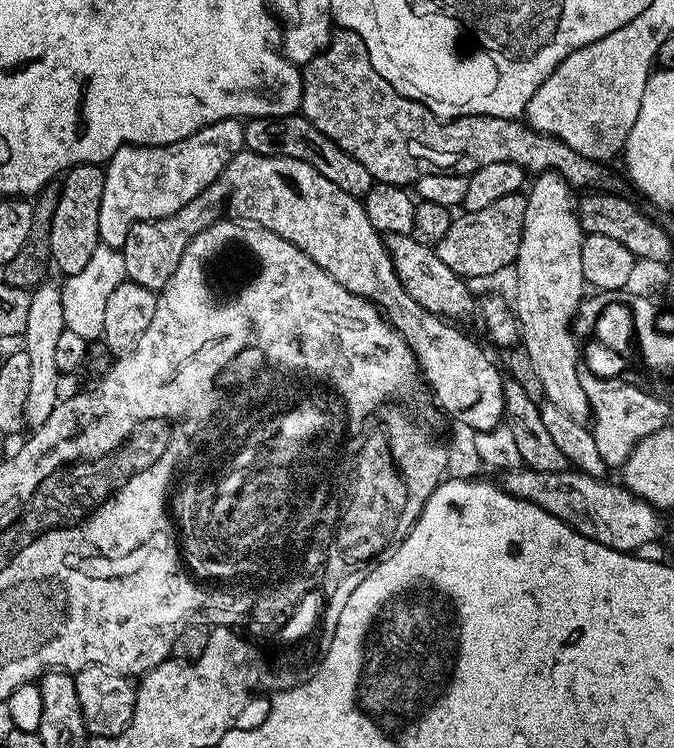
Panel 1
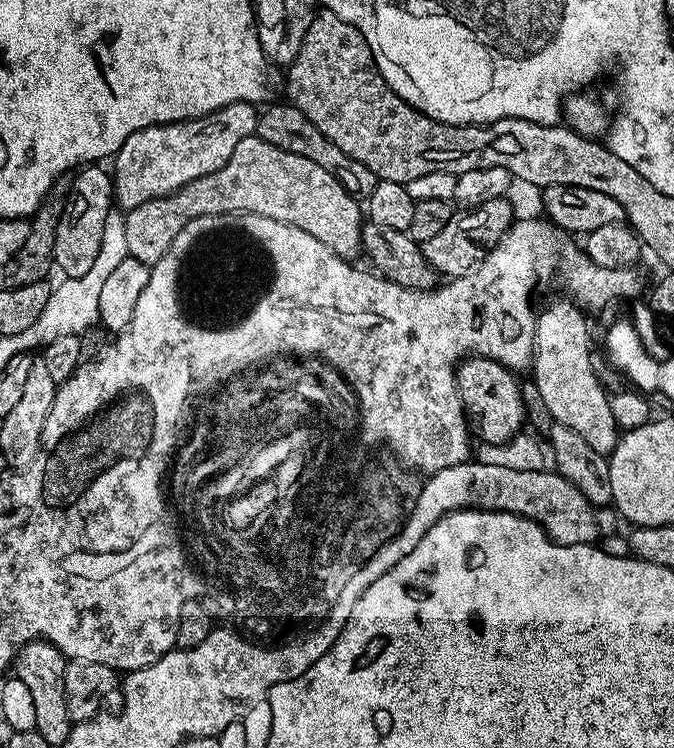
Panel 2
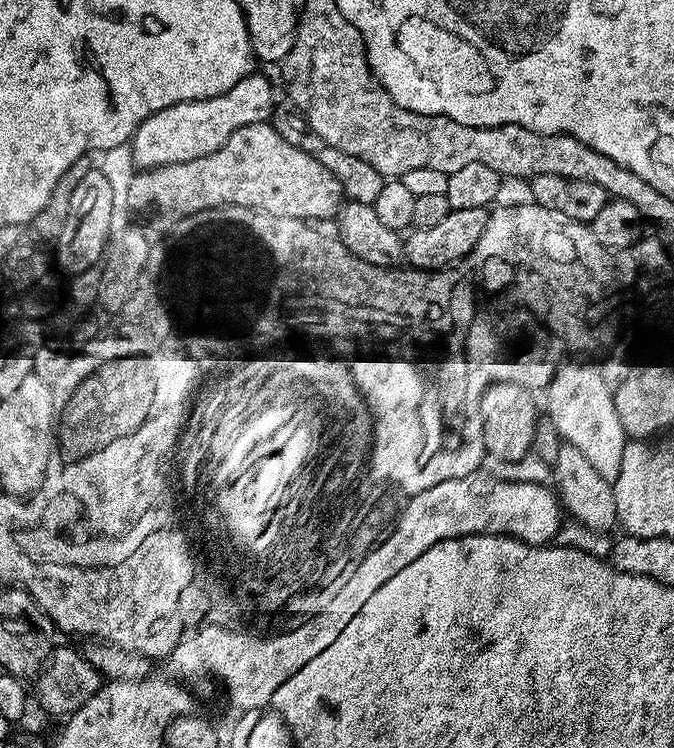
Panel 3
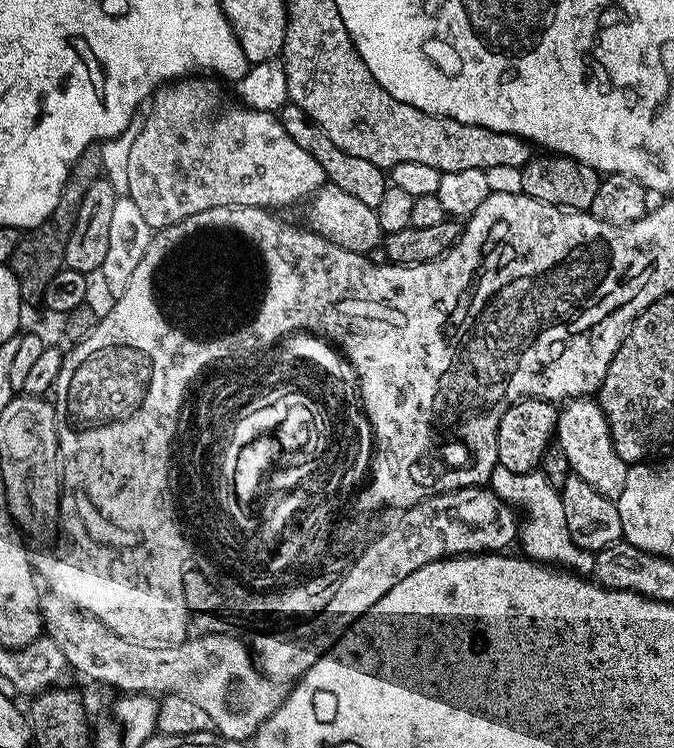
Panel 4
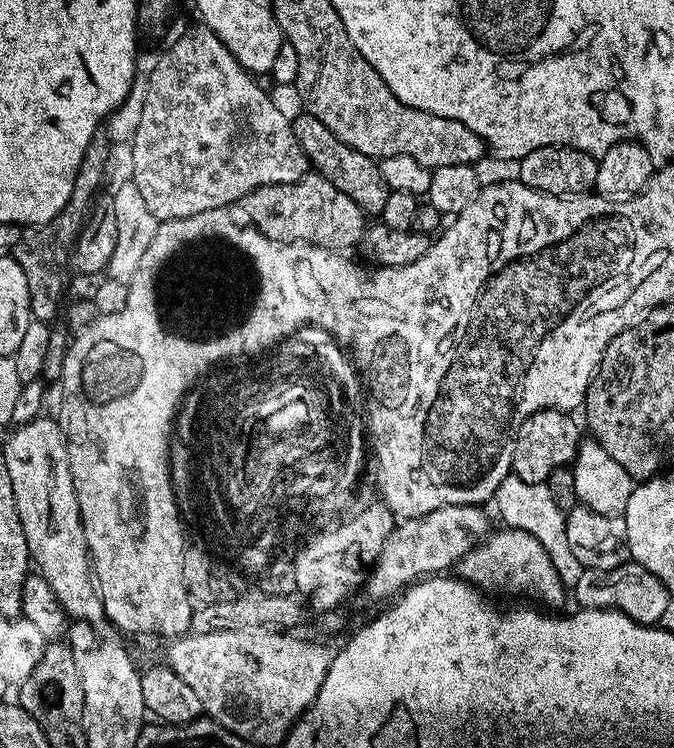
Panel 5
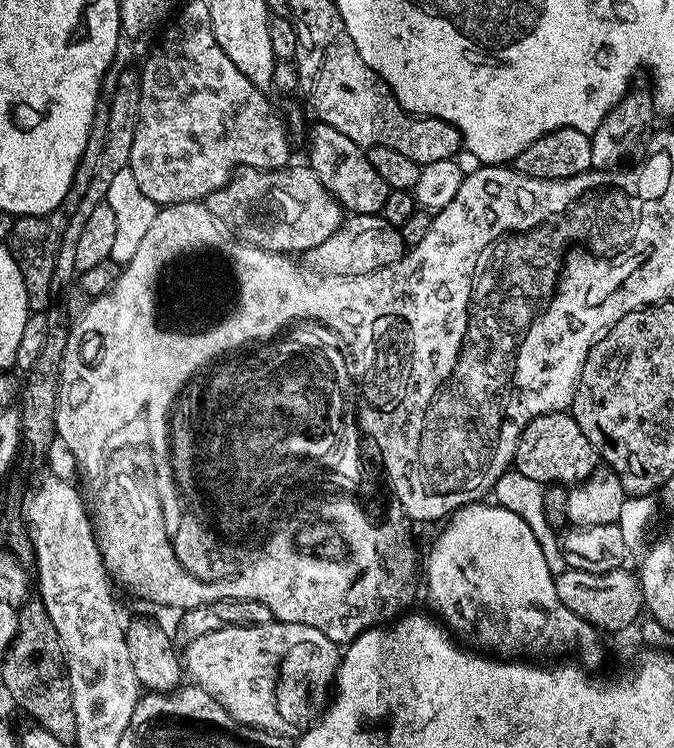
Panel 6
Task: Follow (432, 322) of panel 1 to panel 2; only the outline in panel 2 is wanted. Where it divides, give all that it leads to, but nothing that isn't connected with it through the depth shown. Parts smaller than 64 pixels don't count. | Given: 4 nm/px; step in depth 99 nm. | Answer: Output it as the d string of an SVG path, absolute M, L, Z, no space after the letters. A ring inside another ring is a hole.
M255 134L242 138L230 154L230 162L194 182L179 188L168 196L153 196L144 200L142 206L127 209L126 246L131 259L146 265L153 265L166 254L170 242L194 218L227 212L257 212L266 218L298 226L306 234L314 234L335 256L356 258L360 256L362 245L362 208L357 197L352 196L336 181L334 174L326 174L322 166L302 158L302 154L290 154L270 146L262 137ZM474 356L465 359L456 369L456 388L460 391L460 401L464 407L464 415L468 417L471 431L476 432L479 438L486 444L501 444L510 438L514 438L526 424L526 413L524 411L524 399L520 393L521 381L515 380L513 369L494 362L485 356Z

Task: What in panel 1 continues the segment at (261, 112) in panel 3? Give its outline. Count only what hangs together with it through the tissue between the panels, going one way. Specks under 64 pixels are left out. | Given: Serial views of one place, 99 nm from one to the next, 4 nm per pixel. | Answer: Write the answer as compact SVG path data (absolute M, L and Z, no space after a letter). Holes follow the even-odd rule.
M239 119L219 120L202 130L166 146L124 144L106 162L102 210L98 210L98 234L101 245L123 249L126 234L140 220L161 220L186 206L238 153L245 151L244 126Z

